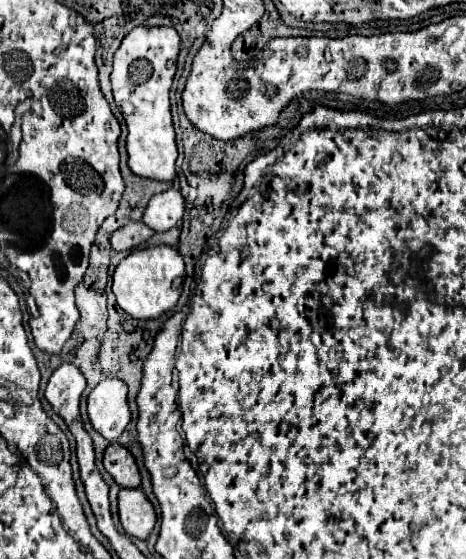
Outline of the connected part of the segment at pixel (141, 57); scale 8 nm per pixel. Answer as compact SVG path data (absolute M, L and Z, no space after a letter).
M136 27L132 29L118 51L114 53L112 91L114 101L122 109L128 127L126 151L130 169L152 181L174 181L176 177L176 141L170 113L170 87L176 73L180 53L180 35L174 27Z

